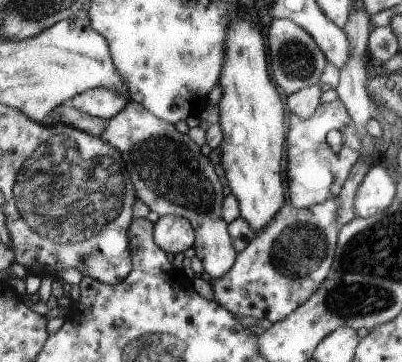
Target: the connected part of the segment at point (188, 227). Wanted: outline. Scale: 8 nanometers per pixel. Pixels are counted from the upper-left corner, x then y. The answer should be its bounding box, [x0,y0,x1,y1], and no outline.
[154,215,196,254]

